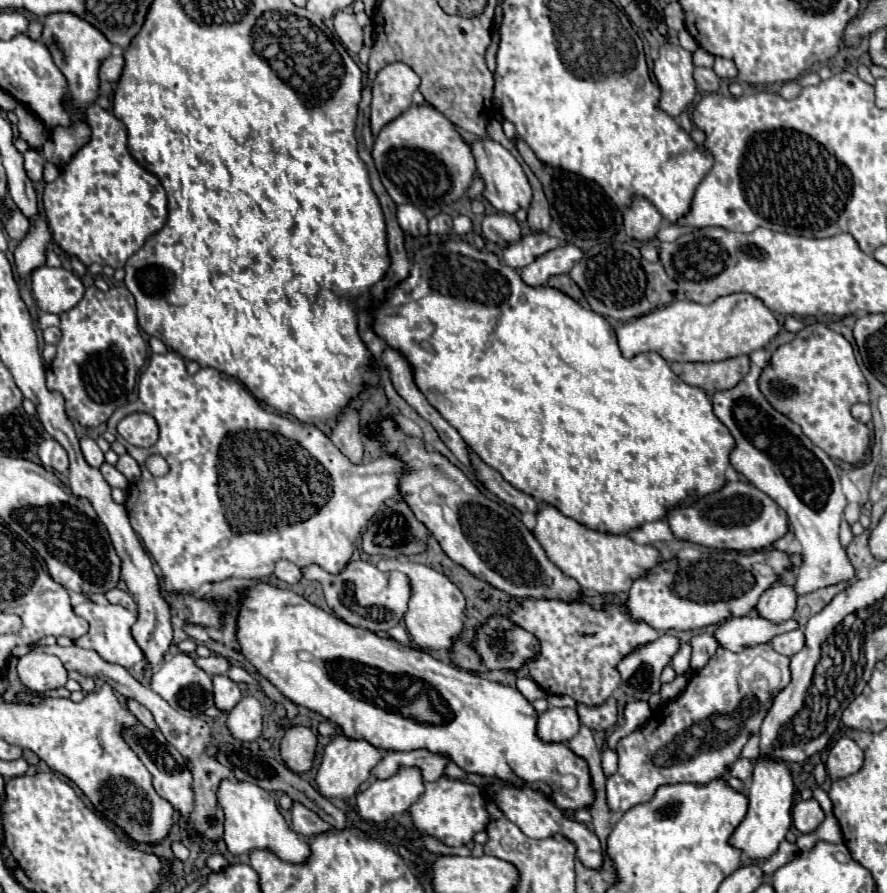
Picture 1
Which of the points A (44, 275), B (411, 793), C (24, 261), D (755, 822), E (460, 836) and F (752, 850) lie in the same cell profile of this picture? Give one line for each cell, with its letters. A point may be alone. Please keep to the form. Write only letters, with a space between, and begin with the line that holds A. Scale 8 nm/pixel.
A
B
C
D F
E

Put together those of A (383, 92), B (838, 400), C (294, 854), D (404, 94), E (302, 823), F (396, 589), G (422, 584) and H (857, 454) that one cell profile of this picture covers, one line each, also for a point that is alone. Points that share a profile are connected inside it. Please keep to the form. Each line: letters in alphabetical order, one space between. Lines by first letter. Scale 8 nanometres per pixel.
A D
B H
C
E
F
G

